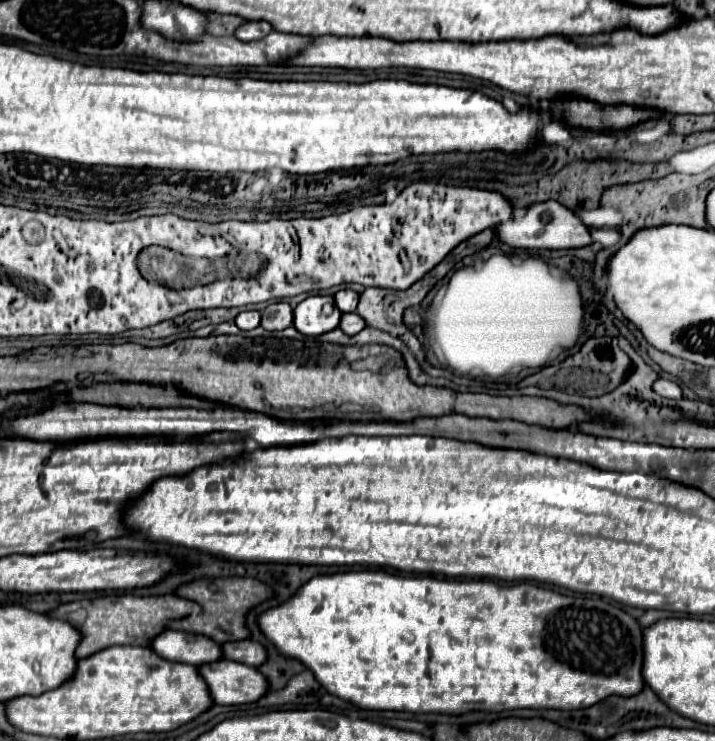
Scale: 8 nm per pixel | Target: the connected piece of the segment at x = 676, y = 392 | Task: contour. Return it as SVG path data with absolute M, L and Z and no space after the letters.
M660 378L658 382L654 382L654 392L664 396L664 398L682 398L680 386L676 382L672 382L672 380L662 380Z

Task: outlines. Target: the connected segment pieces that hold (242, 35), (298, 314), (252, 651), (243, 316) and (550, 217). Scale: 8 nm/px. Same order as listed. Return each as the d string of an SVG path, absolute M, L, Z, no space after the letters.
M248 22L248 24L244 24L242 28L236 30L236 38L244 40L244 42L250 42L250 40L266 38L268 32L270 32L270 28L268 28L266 22Z
M308 296L294 308L294 326L304 336L320 336L338 328L340 316L332 296Z
M238 640L238 642L226 642L222 644L222 654L226 660L242 662L248 666L260 666L266 660L266 650L262 644L252 640Z
M240 312L236 316L236 326L240 330L254 330L260 326L260 312Z
M546 200L546 202L534 202L530 204L524 212L512 212L506 222L498 222L494 226L496 230L496 240L510 246L510 248L548 248L548 250L558 250L558 248L580 248L592 242L588 228L582 224L580 218L574 216L572 210L562 206L556 200Z

